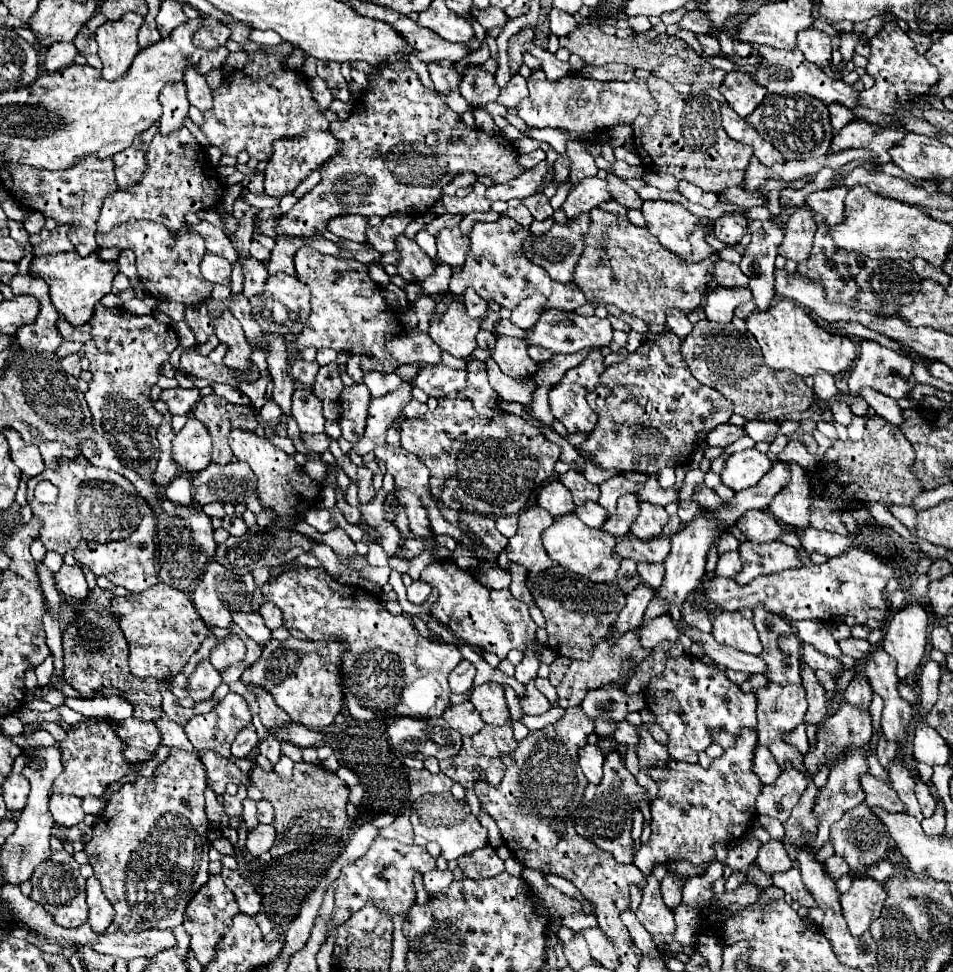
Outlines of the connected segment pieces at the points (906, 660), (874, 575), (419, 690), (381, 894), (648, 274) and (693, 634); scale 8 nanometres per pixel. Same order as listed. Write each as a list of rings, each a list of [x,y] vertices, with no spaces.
[[[909,603],[891,619],[881,647],[897,661],[899,679],[905,679],[919,667],[927,645],[925,633],[927,613],[917,603]]]
[[[851,549],[841,557],[833,557],[823,565],[809,565],[801,569],[787,569],[763,579],[755,579],[747,585],[737,585],[729,577],[715,577],[711,587],[705,589],[705,597],[719,603],[725,611],[739,611],[743,607],[753,609],[755,605],[763,605],[773,613],[781,613],[787,619],[821,619],[847,623],[849,627],[861,623],[871,629],[881,627],[885,611],[883,589],[889,579],[897,577],[899,567],[891,561],[885,561],[873,553],[863,549]]]
[[[297,565],[291,571],[271,577],[263,585],[263,595],[267,601],[273,601],[283,611],[283,625],[287,629],[299,629],[311,641],[321,639],[341,639],[347,643],[347,651],[341,661],[341,685],[345,695],[345,709],[357,721],[385,721],[387,725],[399,717],[429,719],[441,717],[449,707],[449,673],[461,661],[461,653],[449,643],[433,643],[425,639],[407,615],[391,615],[383,601],[357,585],[347,585],[331,577],[323,567],[303,567]]]
[[[377,837],[373,845],[369,847],[367,855],[359,857],[355,863],[341,869],[339,885],[335,891],[335,909],[333,909],[333,919],[329,923],[329,929],[339,927],[355,911],[359,911],[367,901],[373,901],[379,909],[387,911],[389,915],[399,915],[409,911],[409,907],[415,901],[413,875],[419,871],[429,873],[431,869],[435,869],[435,857],[431,857],[425,847],[403,845],[395,839]]]
[[[615,219],[615,225],[591,223],[585,255],[575,269],[575,283],[585,293],[587,301],[599,299],[605,307],[615,305],[633,317],[641,317],[655,325],[665,325],[667,309],[681,309],[689,313],[701,305],[715,261],[717,255],[701,263],[687,265],[657,243],[657,239],[649,235],[647,227],[637,227],[633,223],[627,225]]]
[[[679,625],[677,627],[687,633],[693,641],[701,643],[703,649],[705,649],[705,655],[709,655],[715,663],[721,663],[725,665],[727,669],[737,669],[737,671],[745,671],[745,673],[765,673],[765,663],[761,657],[753,657],[749,653],[743,653],[743,651],[737,651],[737,649],[729,649],[729,647],[721,647],[719,643],[715,643],[713,635],[709,633],[701,633],[699,629],[695,627],[689,627],[689,625]]]

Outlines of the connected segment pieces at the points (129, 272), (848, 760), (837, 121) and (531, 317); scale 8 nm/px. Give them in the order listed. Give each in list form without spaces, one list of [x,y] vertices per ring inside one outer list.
[[[121,249],[119,257],[117,257],[117,265],[119,265],[119,273],[127,275],[131,279],[131,287],[139,285],[139,277],[135,271],[135,255],[131,249]]]
[[[869,745],[861,747],[859,751],[855,751],[855,753],[847,755],[847,757],[843,757],[843,761],[839,761],[837,765],[831,767],[827,785],[823,789],[819,789],[817,807],[813,807],[813,815],[817,815],[817,851],[829,841],[829,827],[831,827],[831,823],[841,819],[841,815],[847,809],[853,809],[853,807],[857,807],[857,803],[865,801],[865,795],[863,795],[861,785],[859,785],[859,775],[867,771],[867,761],[865,761],[867,755],[869,755]]]
[[[831,103],[829,105],[829,113],[831,113],[831,125],[835,131],[839,131],[843,125],[847,125],[855,115],[851,109],[847,109],[841,103]]]
[[[533,295],[533,297],[525,299],[517,309],[513,309],[511,321],[513,321],[519,329],[529,329],[529,327],[533,327],[533,323],[537,323],[537,319],[539,319],[539,315],[541,315],[543,303],[545,303],[543,295]]]

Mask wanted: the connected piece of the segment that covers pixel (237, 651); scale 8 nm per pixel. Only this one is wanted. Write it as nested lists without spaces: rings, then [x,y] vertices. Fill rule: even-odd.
[[[235,635],[221,639],[219,645],[211,651],[211,663],[219,673],[229,669],[233,663],[241,663],[243,659],[245,659],[245,645]]]

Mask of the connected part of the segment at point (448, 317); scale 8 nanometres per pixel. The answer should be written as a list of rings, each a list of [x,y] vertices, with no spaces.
[[[451,301],[443,313],[433,313],[429,321],[431,339],[455,357],[467,359],[477,347],[475,335],[481,327],[481,321],[471,319],[461,301]]]

